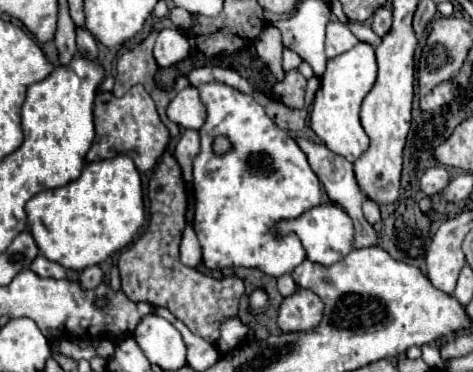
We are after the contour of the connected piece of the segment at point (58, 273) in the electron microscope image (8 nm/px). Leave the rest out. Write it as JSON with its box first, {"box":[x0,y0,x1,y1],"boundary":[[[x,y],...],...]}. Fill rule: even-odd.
{"box":[31,255,67,279],"boundary":[[[37,255],[35,261],[31,263],[31,271],[37,273],[39,277],[51,277],[51,279],[65,279],[67,273],[59,263],[53,263],[49,259],[45,259],[43,255]]]}

